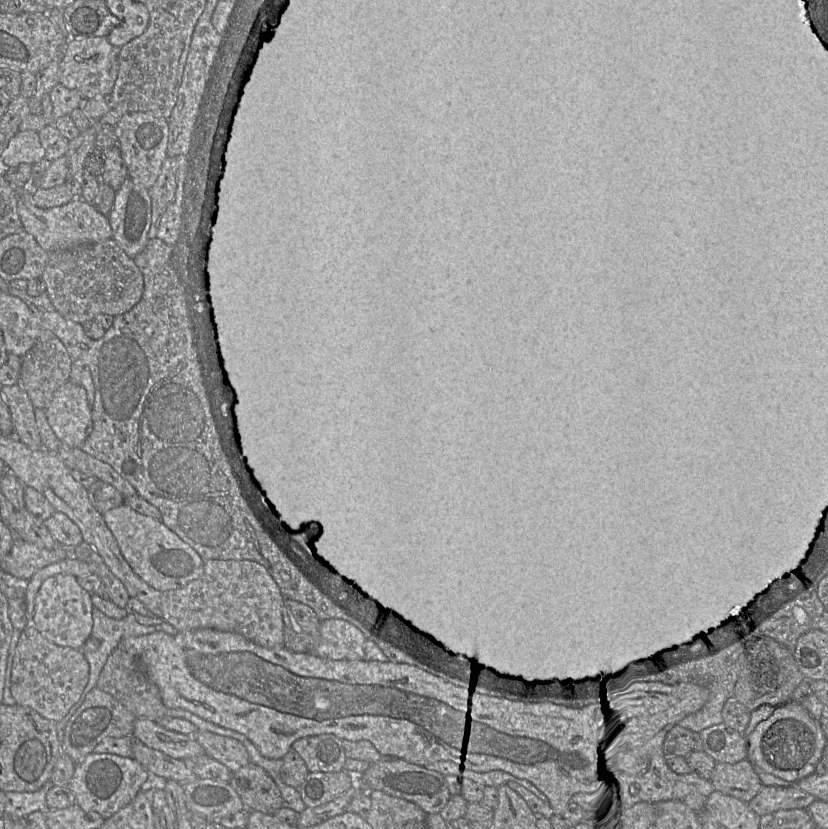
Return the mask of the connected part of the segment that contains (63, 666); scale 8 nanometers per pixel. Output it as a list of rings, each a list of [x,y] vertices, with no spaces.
[[[28,625],[20,635],[15,650],[10,692],[20,706],[26,706],[42,717],[58,722],[81,697],[89,680],[90,666],[82,649],[58,646],[48,641],[33,626]]]

